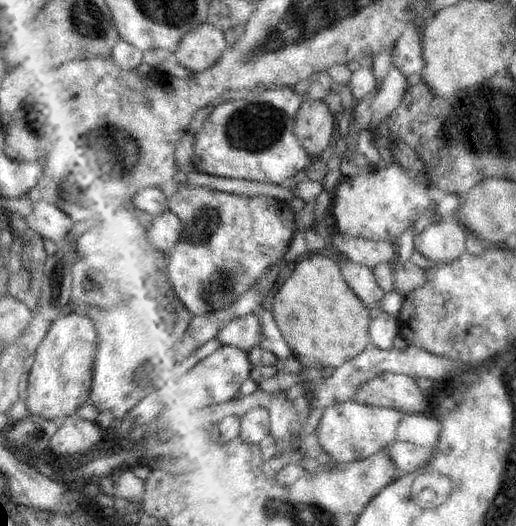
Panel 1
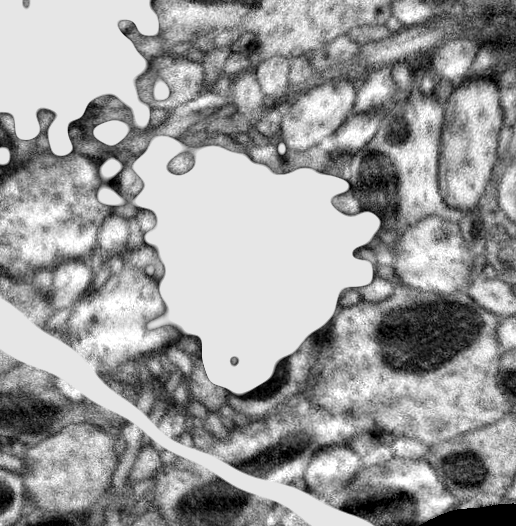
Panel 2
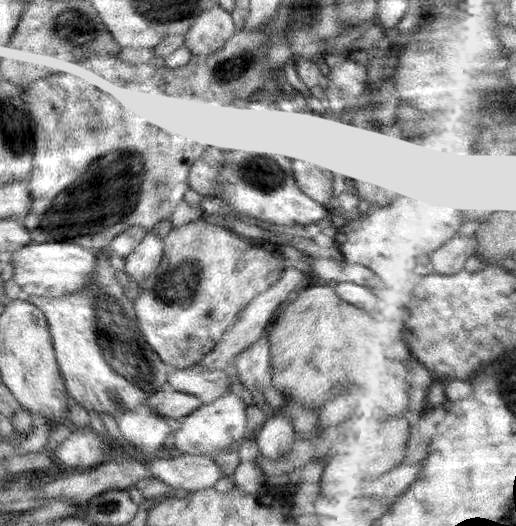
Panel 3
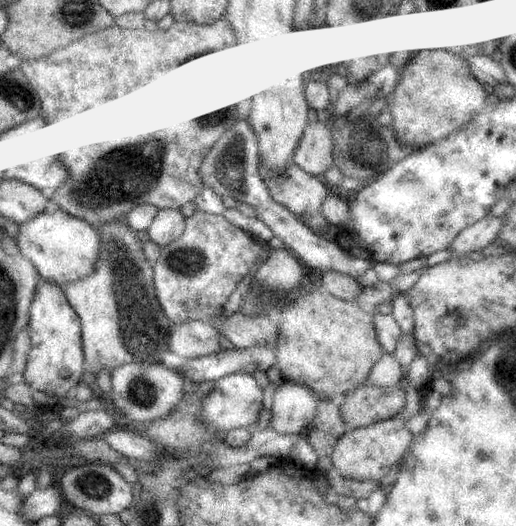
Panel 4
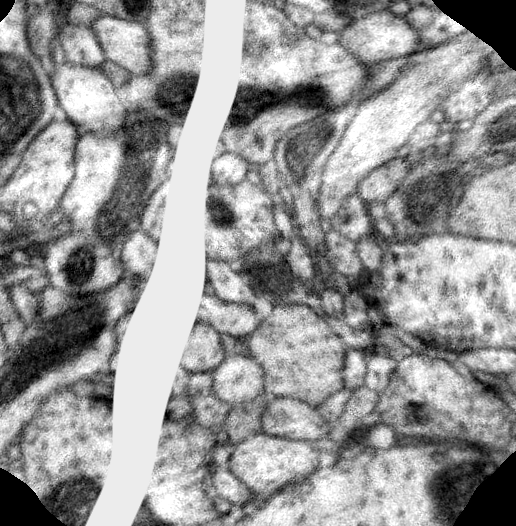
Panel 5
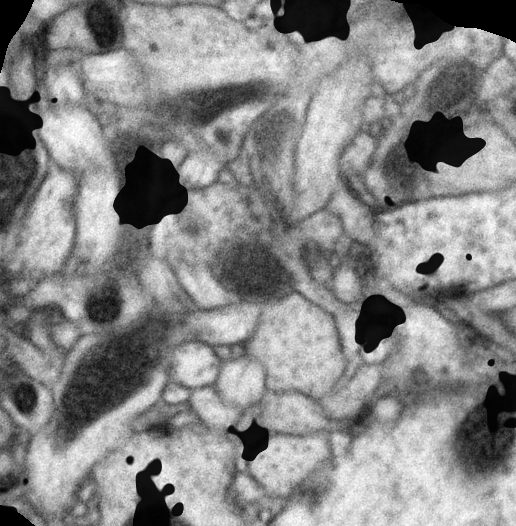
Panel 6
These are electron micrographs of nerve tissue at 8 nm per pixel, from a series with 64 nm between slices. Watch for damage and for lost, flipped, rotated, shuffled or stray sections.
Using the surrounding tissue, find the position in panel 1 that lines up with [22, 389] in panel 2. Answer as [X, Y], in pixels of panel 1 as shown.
[482, 150]

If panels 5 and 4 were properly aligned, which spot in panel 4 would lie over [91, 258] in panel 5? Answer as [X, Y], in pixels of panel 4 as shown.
[143, 370]

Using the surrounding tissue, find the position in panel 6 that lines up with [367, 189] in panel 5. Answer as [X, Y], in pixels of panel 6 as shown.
[345, 166]

